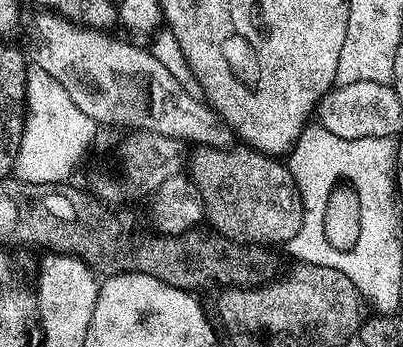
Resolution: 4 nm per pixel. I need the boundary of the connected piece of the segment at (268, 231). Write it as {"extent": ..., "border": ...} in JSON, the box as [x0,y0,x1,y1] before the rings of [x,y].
{"extent":[186,143,290,247],"border":[[[243,143],[229,148],[197,144],[191,150],[186,169],[200,194],[203,220],[212,224],[217,229],[213,230],[228,243],[253,247],[283,246],[290,240],[290,235],[282,235],[282,238],[276,235],[276,169],[281,169],[284,164],[283,160],[249,149]]]}

